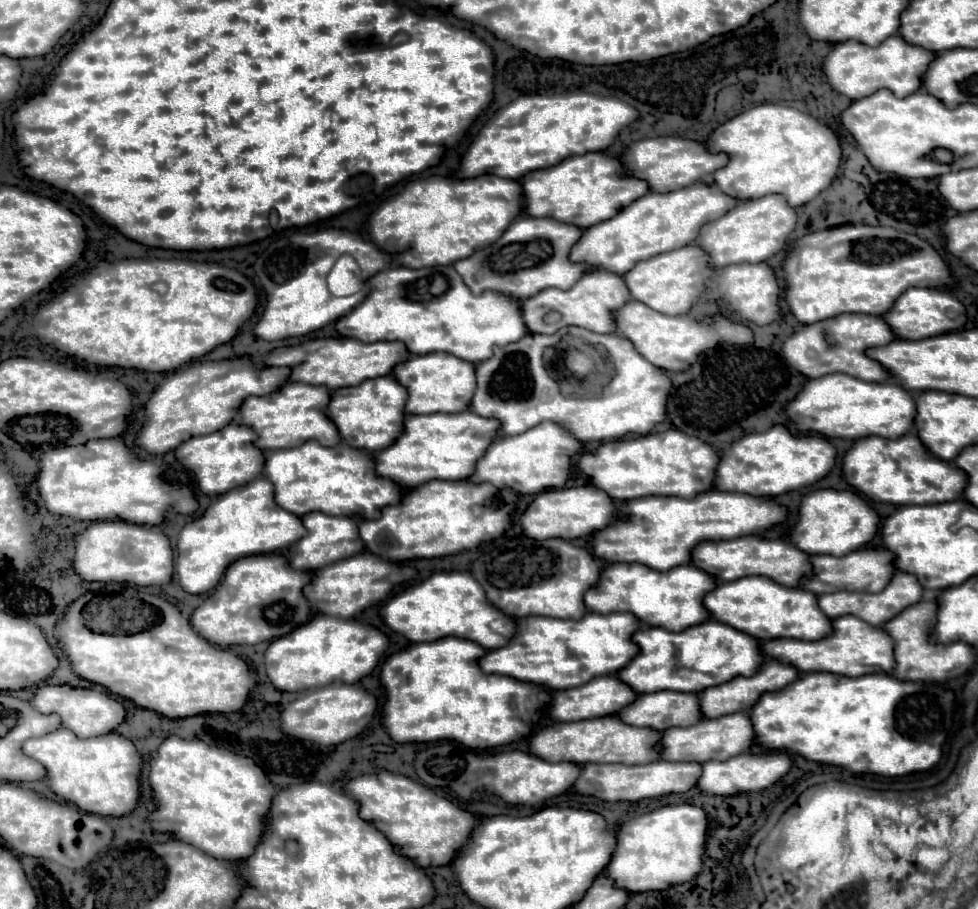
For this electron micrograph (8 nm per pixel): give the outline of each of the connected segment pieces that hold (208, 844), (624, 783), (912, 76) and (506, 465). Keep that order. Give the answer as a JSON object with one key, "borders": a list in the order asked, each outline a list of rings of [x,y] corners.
{"borders":[[[[168,736],[152,756],[150,786],[158,808],[150,822],[158,832],[172,832],[178,840],[202,848],[222,860],[246,860],[262,842],[264,822],[278,788],[248,756],[210,748],[202,740]]],[[[656,760],[652,764],[644,766],[626,766],[626,764],[584,764],[580,778],[574,784],[574,790],[580,794],[596,796],[600,800],[616,802],[616,800],[628,800],[638,802],[642,798],[658,798],[664,794],[680,794],[688,792],[698,782],[698,772],[702,772],[702,764],[686,762],[686,764],[674,764],[666,760]]],[[[900,34],[890,36],[880,46],[872,48],[856,40],[846,40],[834,46],[834,50],[824,60],[824,74],[828,76],[828,82],[844,96],[858,100],[864,96],[870,96],[878,92],[880,88],[892,90],[898,98],[906,98],[920,90],[922,76],[926,74],[926,68],[934,60],[936,52],[930,52],[922,46],[908,44]]],[[[542,422],[536,428],[530,428],[524,434],[498,438],[484,458],[478,460],[474,474],[468,478],[470,482],[490,482],[496,488],[512,488],[520,494],[538,494],[548,488],[562,488],[568,478],[572,478],[570,462],[580,452],[584,444],[574,438],[564,426],[556,422]]]]}

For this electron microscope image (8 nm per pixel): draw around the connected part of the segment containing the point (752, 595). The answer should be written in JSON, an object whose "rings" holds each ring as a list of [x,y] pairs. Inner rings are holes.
{"rings":[[[748,576],[726,584],[720,582],[714,592],[706,594],[706,608],[710,608],[712,618],[760,642],[774,638],[820,640],[832,634],[832,620],[818,608],[818,598],[812,592],[786,588],[764,576]]]}

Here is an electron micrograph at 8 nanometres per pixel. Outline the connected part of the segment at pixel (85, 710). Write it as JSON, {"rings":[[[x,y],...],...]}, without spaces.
{"rings":[[[42,686],[34,700],[30,702],[42,714],[58,714],[62,718],[62,726],[72,730],[78,738],[92,738],[92,736],[106,736],[114,732],[118,724],[124,722],[126,710],[124,706],[108,696],[106,692],[98,692],[92,688],[72,688],[72,686]]]}

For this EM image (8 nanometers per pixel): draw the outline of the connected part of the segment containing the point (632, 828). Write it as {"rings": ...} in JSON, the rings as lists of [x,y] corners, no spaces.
{"rings":[[[672,804],[654,812],[640,814],[616,828],[618,846],[606,866],[606,874],[630,892],[666,890],[684,882],[692,882],[704,870],[704,848],[710,832],[710,818],[700,806]]]}

